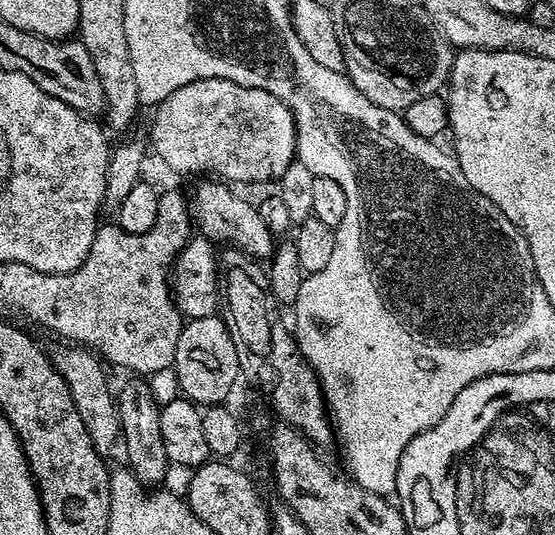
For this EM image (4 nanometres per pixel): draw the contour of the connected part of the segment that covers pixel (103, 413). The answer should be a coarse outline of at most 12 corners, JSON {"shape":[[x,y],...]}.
{"shape":[[51,353],[106,462],[127,462],[117,397],[98,354]]}

